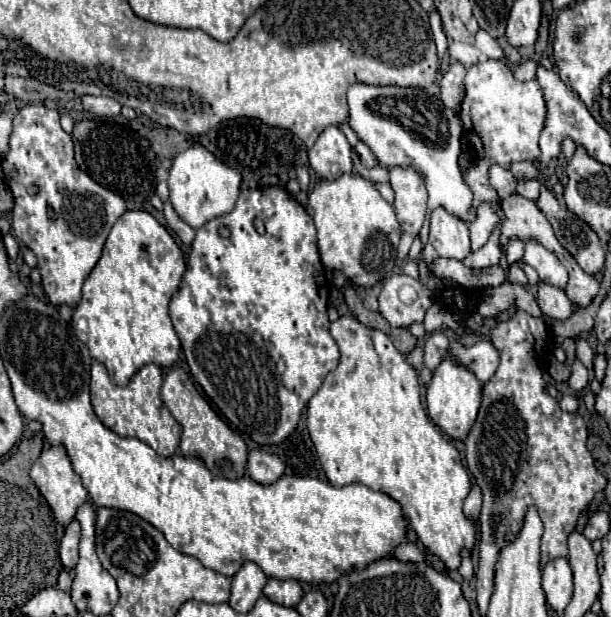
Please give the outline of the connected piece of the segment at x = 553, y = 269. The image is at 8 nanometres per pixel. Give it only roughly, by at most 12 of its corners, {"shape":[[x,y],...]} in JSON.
{"shape":[[526,243],[524,261],[540,281],[566,287],[566,267],[540,243]]}

